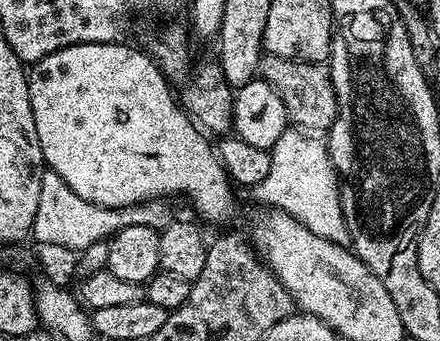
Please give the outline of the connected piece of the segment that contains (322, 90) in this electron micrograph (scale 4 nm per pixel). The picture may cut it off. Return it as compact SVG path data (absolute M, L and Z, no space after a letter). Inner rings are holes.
M265 55L260 61L259 79L265 80L282 98L289 121L308 134L324 134L336 120L336 95L332 76L324 64Z

